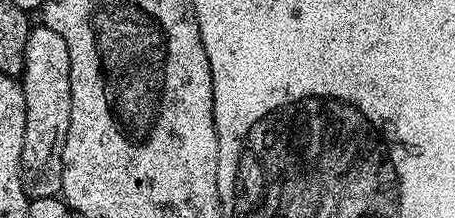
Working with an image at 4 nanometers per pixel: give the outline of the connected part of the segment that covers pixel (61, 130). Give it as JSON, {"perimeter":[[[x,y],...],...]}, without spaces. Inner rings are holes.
{"perimeter":[[[44,25],[34,26],[27,37],[25,70],[19,76],[21,88],[27,101],[27,129],[23,141],[23,185],[30,200],[57,197],[61,194],[63,177],[63,145],[67,141],[67,125],[71,125],[71,57],[67,53],[67,41],[55,33],[55,29]]]}

